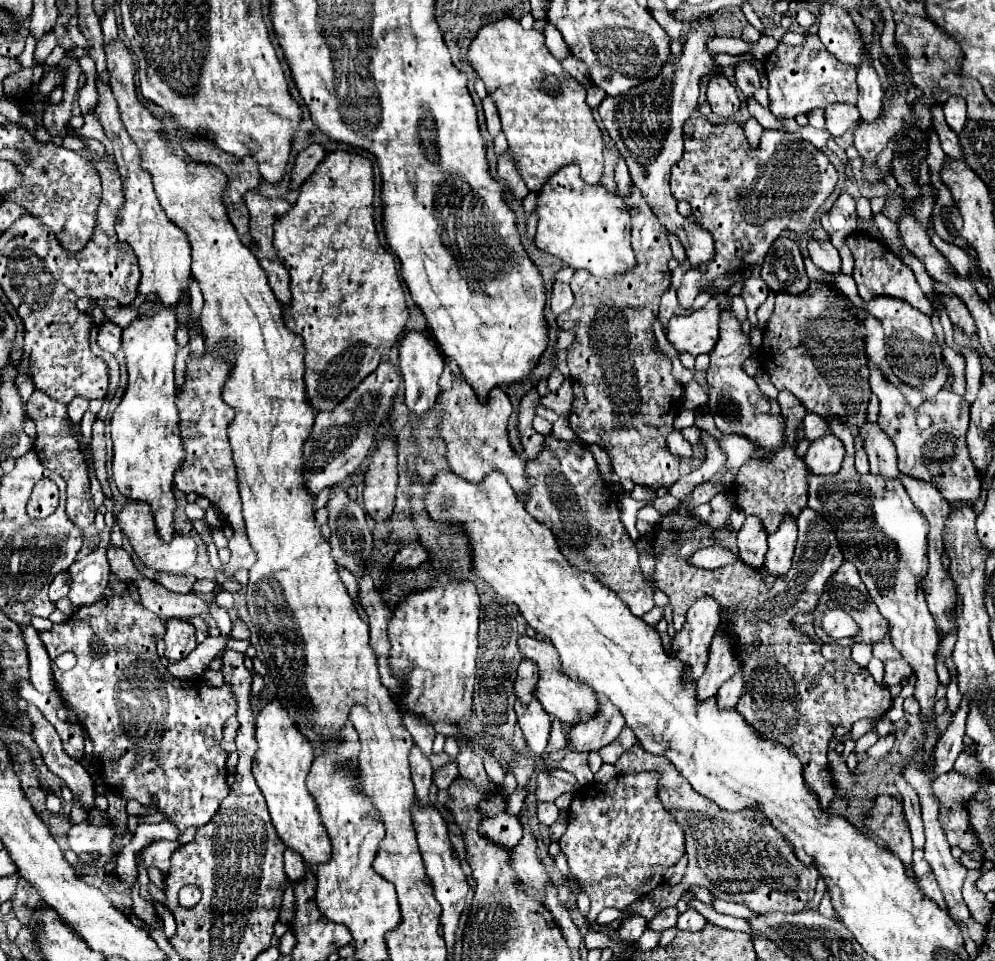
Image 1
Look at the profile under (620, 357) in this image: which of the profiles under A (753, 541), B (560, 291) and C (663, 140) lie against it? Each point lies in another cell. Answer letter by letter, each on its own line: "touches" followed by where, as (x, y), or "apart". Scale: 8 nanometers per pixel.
A: apart
B: touches (573, 300)
C: touches (650, 207)

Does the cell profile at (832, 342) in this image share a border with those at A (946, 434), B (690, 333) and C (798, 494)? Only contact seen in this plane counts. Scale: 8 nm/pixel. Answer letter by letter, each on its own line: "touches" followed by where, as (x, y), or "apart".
A: touches (868, 379)
B: apart
C: touches (795, 398)

